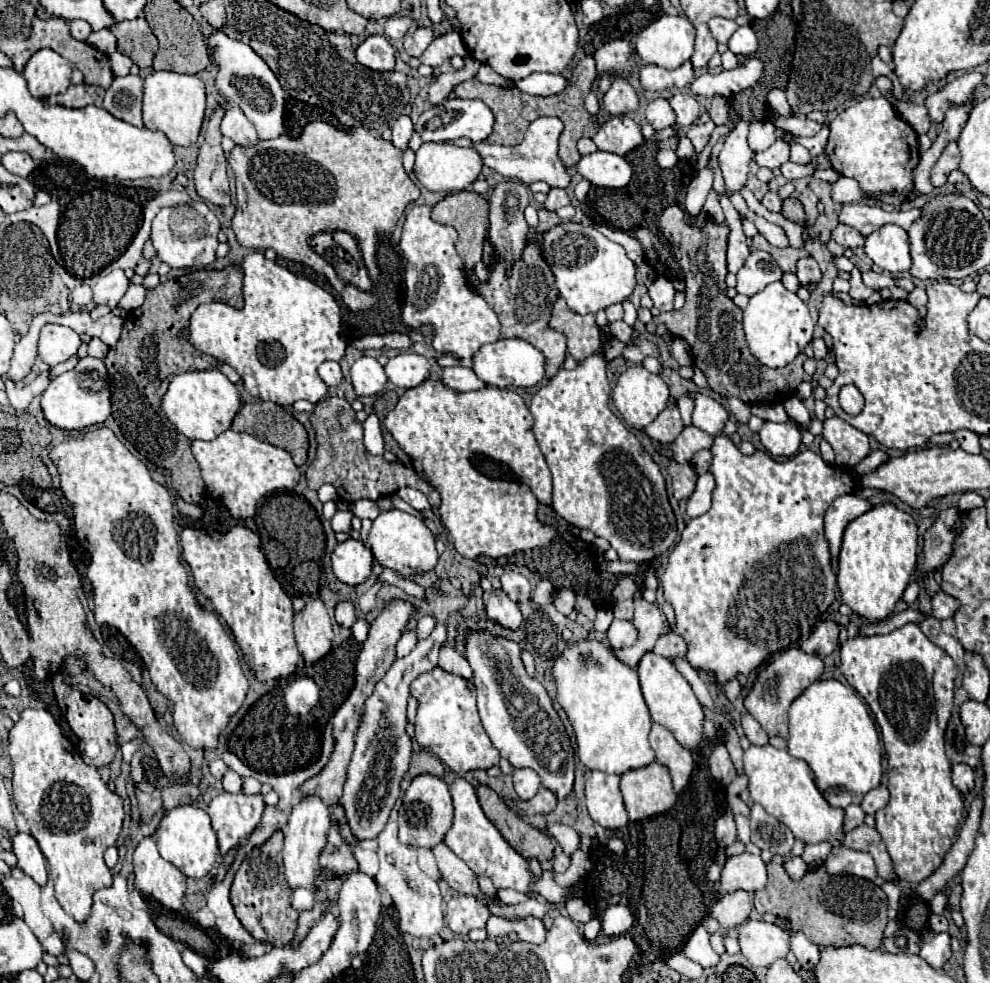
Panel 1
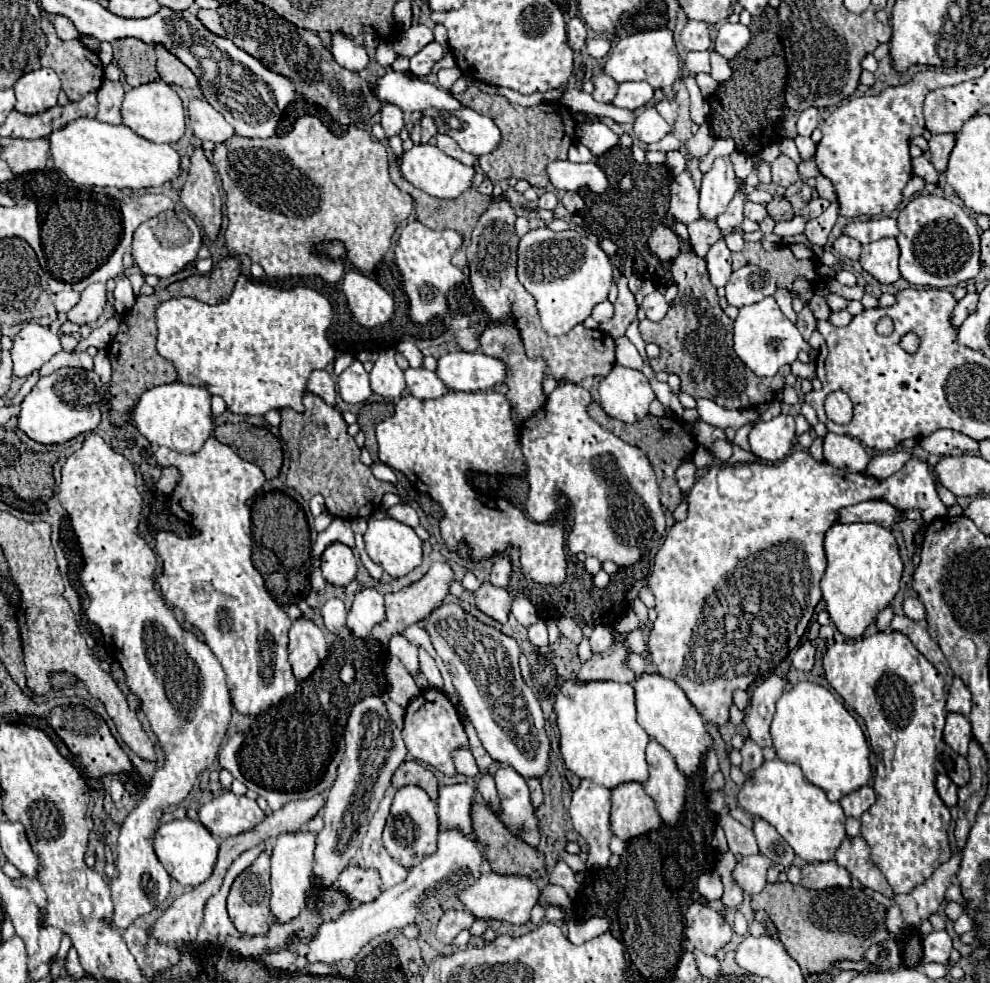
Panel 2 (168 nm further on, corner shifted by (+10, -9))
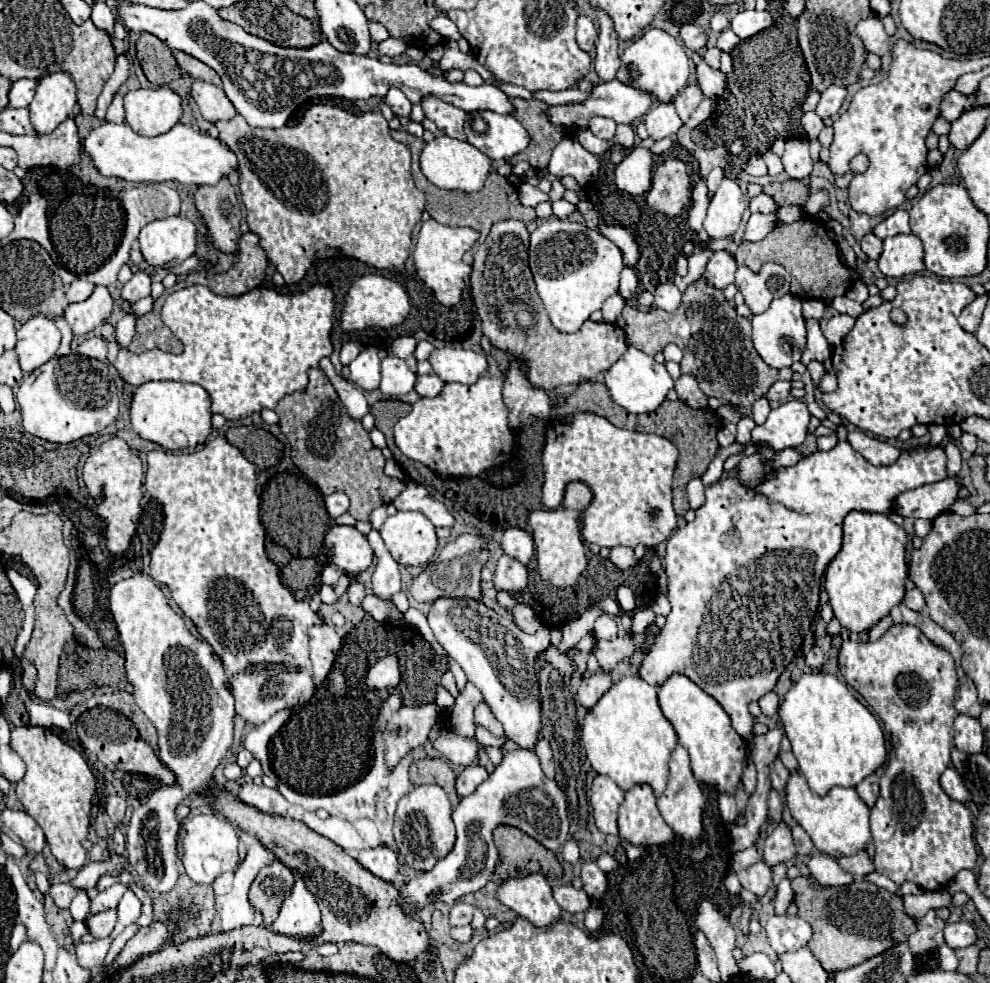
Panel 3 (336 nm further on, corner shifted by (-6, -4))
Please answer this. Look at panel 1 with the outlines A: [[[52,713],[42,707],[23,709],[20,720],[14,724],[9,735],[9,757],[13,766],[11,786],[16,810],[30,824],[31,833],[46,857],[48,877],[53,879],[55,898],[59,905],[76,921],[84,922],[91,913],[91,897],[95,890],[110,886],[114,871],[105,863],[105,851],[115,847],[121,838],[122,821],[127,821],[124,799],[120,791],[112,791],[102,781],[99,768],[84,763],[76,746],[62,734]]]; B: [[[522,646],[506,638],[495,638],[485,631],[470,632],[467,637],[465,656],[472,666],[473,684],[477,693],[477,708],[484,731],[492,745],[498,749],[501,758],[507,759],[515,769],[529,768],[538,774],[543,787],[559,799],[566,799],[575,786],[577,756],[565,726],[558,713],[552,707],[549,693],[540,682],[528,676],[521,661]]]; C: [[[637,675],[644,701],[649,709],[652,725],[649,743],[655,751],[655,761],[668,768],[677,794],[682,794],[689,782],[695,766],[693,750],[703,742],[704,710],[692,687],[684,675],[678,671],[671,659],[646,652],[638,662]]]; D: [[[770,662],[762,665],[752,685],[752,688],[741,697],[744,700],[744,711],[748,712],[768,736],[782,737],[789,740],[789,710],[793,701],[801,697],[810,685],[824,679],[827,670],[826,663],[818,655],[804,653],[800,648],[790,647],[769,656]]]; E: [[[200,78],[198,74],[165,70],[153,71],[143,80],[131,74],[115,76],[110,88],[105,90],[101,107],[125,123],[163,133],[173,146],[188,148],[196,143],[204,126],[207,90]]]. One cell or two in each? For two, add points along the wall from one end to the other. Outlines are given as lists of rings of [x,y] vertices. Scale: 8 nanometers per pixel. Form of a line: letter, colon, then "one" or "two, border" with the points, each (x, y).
A: one
B: one
C: two, border (652, 722), (655, 721), (662, 724), (682, 745), (691, 751)
D: one
E: two, border (143, 80), (141, 117), (145, 125)

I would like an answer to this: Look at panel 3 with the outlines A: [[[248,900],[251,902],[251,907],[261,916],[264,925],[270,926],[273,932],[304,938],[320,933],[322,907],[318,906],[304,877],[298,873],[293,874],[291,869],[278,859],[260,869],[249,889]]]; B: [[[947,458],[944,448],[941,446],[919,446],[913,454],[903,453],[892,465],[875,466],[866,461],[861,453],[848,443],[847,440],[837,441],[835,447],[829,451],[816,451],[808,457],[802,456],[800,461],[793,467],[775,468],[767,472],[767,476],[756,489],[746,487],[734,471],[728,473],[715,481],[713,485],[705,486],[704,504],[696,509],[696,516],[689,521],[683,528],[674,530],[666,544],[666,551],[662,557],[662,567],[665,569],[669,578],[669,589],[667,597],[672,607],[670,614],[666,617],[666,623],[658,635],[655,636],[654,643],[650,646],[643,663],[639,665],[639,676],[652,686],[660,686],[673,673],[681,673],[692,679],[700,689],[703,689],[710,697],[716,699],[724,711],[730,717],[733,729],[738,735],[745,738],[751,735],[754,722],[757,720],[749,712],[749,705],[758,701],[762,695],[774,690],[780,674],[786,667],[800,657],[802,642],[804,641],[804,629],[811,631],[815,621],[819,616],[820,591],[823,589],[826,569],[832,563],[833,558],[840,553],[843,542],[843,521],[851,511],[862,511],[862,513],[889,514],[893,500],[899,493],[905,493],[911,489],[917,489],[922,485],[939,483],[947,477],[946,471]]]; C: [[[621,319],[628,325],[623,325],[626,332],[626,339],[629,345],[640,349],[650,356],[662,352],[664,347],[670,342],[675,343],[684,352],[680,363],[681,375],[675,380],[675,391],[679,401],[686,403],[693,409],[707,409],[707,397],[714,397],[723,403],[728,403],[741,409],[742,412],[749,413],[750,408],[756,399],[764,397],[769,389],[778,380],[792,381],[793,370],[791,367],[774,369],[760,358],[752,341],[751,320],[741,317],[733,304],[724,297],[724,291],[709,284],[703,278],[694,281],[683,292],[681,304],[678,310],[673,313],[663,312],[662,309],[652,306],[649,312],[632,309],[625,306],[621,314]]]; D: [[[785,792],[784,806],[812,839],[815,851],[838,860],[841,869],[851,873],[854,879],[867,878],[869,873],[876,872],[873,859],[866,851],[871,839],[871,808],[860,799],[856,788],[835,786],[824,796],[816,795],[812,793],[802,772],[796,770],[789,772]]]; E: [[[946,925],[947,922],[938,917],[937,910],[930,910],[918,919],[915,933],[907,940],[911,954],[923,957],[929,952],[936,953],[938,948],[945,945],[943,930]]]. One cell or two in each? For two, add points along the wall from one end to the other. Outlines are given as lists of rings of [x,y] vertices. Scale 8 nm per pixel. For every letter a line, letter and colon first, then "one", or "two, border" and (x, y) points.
A: two, border (294, 874), (294, 880), (289, 893), (281, 902), (278, 914), (271, 925)
B: one
C: two, border (681, 374), (690, 374), (707, 396)
D: two, border (865, 850), (860, 849), (853, 854), (841, 855), (836, 859)
E: one

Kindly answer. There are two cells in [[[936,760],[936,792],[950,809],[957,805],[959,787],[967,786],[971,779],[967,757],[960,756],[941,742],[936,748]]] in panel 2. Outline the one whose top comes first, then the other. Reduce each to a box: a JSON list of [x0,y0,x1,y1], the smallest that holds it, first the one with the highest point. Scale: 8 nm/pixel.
[[935,742,971,787],[935,773,959,809]]

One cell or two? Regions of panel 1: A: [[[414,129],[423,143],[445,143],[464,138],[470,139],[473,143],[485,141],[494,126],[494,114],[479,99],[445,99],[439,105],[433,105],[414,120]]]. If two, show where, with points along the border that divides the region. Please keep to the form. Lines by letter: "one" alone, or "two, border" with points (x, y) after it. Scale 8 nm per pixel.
A: one

